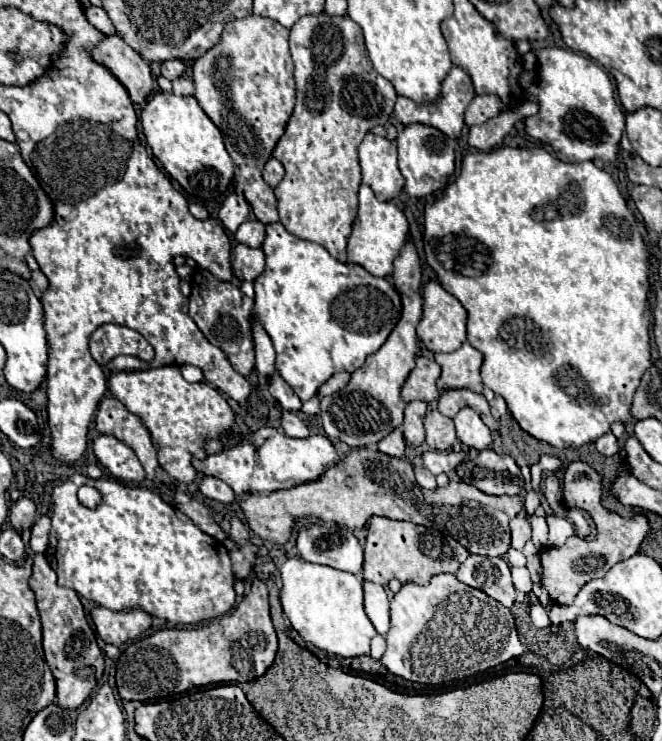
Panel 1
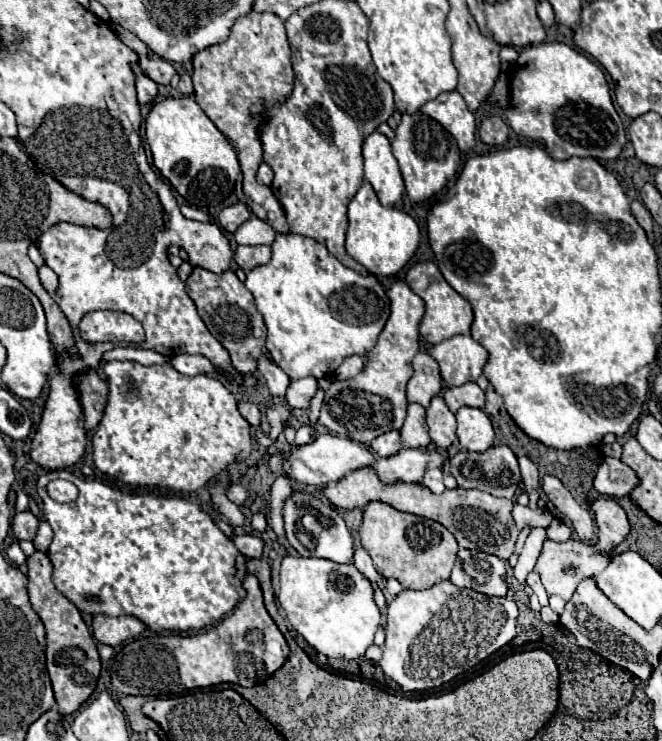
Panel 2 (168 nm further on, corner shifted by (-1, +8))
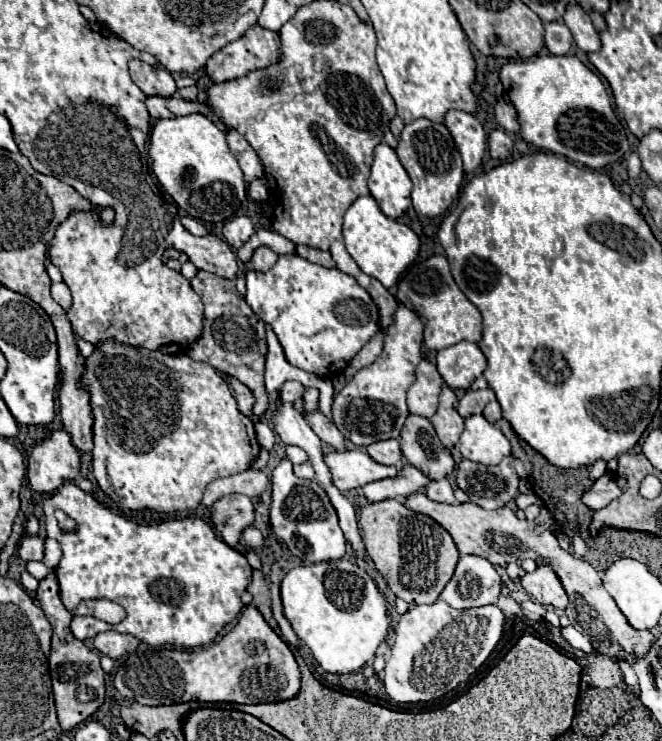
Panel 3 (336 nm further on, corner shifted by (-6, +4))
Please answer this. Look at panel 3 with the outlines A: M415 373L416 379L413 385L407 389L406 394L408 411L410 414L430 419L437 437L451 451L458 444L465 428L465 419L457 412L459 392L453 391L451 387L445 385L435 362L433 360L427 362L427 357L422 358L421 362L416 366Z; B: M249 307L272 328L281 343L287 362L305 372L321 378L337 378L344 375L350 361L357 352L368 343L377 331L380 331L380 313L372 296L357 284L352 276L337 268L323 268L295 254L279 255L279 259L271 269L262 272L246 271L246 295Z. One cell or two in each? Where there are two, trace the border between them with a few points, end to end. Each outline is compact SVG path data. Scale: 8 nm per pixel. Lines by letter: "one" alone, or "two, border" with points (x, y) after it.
A: two, border (444, 385), (440, 389), (436, 410), (430, 419)
B: one

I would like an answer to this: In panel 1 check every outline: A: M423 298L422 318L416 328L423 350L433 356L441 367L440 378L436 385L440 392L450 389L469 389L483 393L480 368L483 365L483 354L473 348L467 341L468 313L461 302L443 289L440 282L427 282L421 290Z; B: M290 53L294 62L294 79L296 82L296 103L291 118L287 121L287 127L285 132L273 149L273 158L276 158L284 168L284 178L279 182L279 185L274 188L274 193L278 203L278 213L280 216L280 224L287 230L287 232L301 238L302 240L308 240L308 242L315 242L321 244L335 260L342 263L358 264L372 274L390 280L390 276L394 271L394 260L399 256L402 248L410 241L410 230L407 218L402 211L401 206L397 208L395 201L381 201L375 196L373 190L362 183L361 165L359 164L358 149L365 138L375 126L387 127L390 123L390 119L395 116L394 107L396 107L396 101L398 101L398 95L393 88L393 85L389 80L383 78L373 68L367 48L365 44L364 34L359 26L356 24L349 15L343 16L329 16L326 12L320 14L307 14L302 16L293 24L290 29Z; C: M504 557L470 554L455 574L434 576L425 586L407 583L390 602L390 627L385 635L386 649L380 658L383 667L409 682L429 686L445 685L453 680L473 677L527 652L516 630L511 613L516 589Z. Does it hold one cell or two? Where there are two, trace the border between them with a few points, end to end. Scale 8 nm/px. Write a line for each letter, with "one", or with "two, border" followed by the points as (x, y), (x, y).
A: two, border (466, 341), (453, 351), (435, 352), (432, 355)
B: two, border (362, 183), (357, 190), (355, 219), (346, 241), (346, 258), (348, 262)
C: two, border (453, 575), (464, 583), (484, 591), (509, 609)

